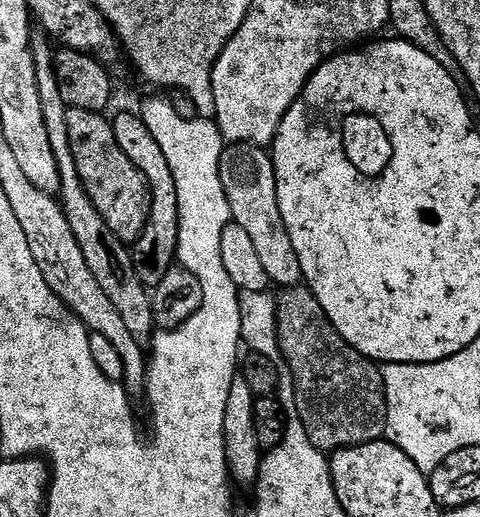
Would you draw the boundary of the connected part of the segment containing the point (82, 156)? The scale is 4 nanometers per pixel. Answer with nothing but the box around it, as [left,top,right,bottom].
[67,108,149,241]

